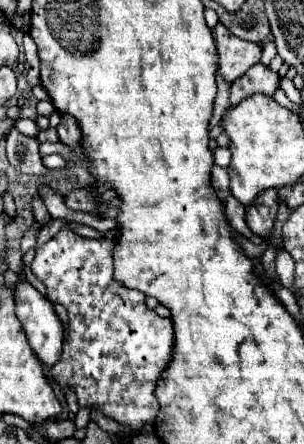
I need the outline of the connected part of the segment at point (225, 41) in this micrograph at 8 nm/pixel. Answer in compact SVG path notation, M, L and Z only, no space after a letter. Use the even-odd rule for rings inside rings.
M220 22L214 28L214 38L218 48L218 68L226 82L234 82L250 66L260 62L262 46L256 42L248 42L232 36Z

